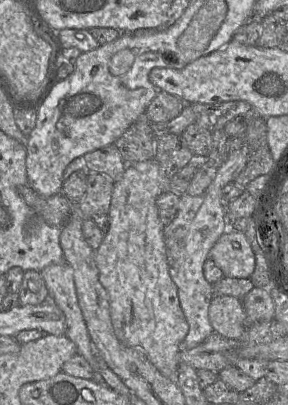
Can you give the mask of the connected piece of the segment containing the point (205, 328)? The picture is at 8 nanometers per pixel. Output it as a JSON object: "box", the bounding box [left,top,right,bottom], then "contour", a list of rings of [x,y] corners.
{"box":[164,144,248,350],"contour":[[[246,144],[240,150],[229,154],[226,161],[216,171],[214,179],[204,194],[181,195],[175,218],[164,227],[169,274],[177,286],[180,306],[189,326],[188,333],[181,343],[181,350],[190,350],[198,346],[214,332],[208,314],[213,289],[212,284],[205,279],[203,266],[209,258],[211,248],[229,228],[222,190],[227,184],[233,183],[242,172],[247,164],[248,156]]]}

